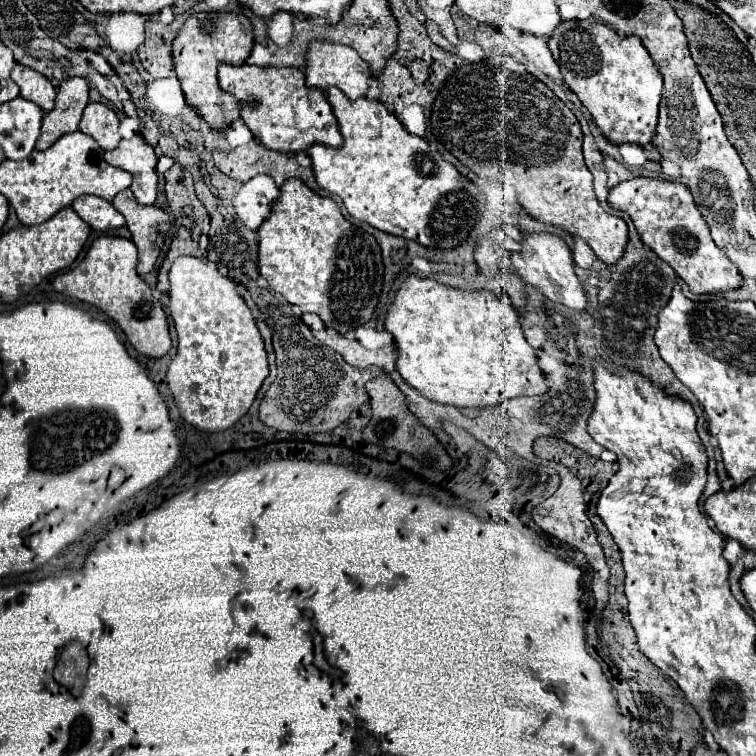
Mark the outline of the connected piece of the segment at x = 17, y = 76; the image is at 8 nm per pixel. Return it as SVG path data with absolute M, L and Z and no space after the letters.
M17 63L11 71L11 79L19 85L21 97L37 103L43 111L51 111L55 107L55 87L37 71L23 67Z

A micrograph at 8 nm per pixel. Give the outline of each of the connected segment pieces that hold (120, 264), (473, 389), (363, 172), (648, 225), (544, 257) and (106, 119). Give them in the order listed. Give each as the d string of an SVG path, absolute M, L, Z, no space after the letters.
M97 237L85 259L71 271L61 273L55 277L53 287L59 293L75 297L79 301L87 301L101 311L105 311L119 327L125 331L129 343L147 357L163 357L171 349L171 337L167 327L167 315L153 297L151 287L137 275L137 247L131 239L123 237Z
M409 275L395 295L385 319L385 329L395 337L399 351L397 371L405 383L435 403L455 407L489 407L513 397L543 395L549 391L537 363L537 353L523 337L517 309L489 291L469 293L437 283L435 279Z
M337 87L327 91L327 101L337 117L345 145L339 149L325 145L309 147L307 153L313 161L317 183L329 193L339 195L355 219L361 219L375 229L417 241L429 249L449 251L459 247L477 225L477 187L439 153L431 153L427 141L411 135L381 101L369 101L365 97L349 101Z
M637 177L615 185L607 201L611 207L625 211L631 217L641 235L641 241L665 263L669 263L693 293L713 295L741 287L743 277L739 269L711 239L709 227L699 213L689 187L685 187L683 183Z
M547 233L545 235L523 235L521 247L523 247L521 253L511 255L515 273L525 283L537 287L549 301L565 305L577 313L583 313L587 307L587 297L585 297L579 277L575 275L573 255L571 255L571 249L565 245L565 241L555 235L547 235Z
M89 103L81 117L81 127L85 135L91 135L105 151L115 149L121 141L119 117L103 103Z

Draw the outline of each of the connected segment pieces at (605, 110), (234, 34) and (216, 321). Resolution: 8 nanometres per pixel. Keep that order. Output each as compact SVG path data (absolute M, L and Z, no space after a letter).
M589 17L585 21L561 21L553 35L547 41L553 59L559 63L561 73L565 77L567 87L579 97L579 101L587 107L587 111L593 117L593 123L603 131L603 135L615 143L633 143L633 145L651 145L655 137L655 127L657 127L657 113L659 113L659 101L661 101L661 91L663 91L663 79L653 65L653 59L645 51L643 43L629 35L621 37L617 35L611 27L599 23L597 19Z
M193 13L183 27L179 29L179 33L173 39L173 49L171 49L171 57L173 57L173 65L175 65L175 75L181 81L181 89L185 93L185 99L189 105L193 105L199 115L207 121L207 125L215 131L225 131L229 129L229 125L237 119L241 119L241 107L237 105L237 99L233 99L233 95L221 91L219 81L217 81L217 67L221 63L227 65L243 65L245 59L251 55L253 49L253 25L251 21L241 15L241 13Z
M177 257L169 271L169 309L177 329L179 347L167 371L167 385L175 397L181 417L201 431L225 431L233 427L251 407L261 383L269 375L263 337L255 319L237 293L237 283L223 277L215 263L197 257Z

